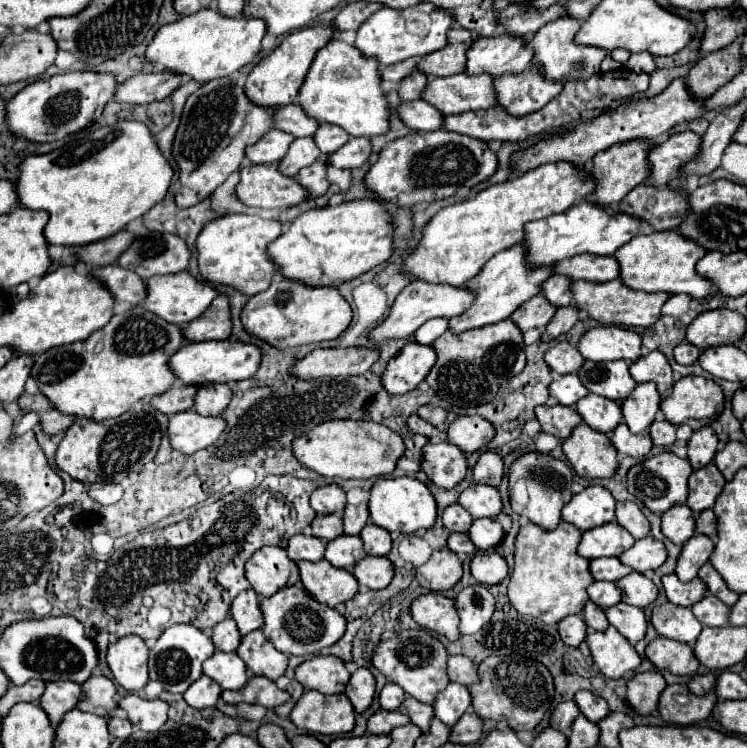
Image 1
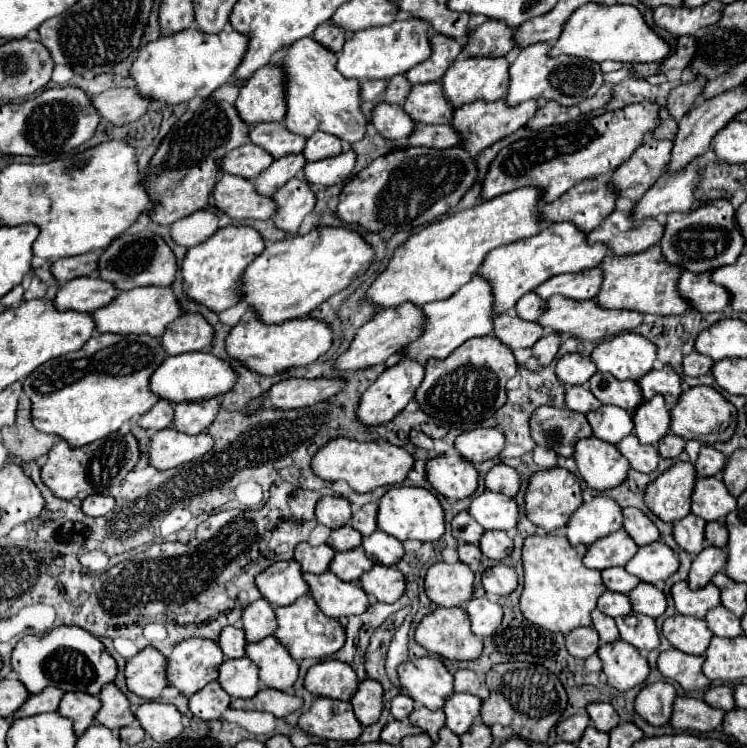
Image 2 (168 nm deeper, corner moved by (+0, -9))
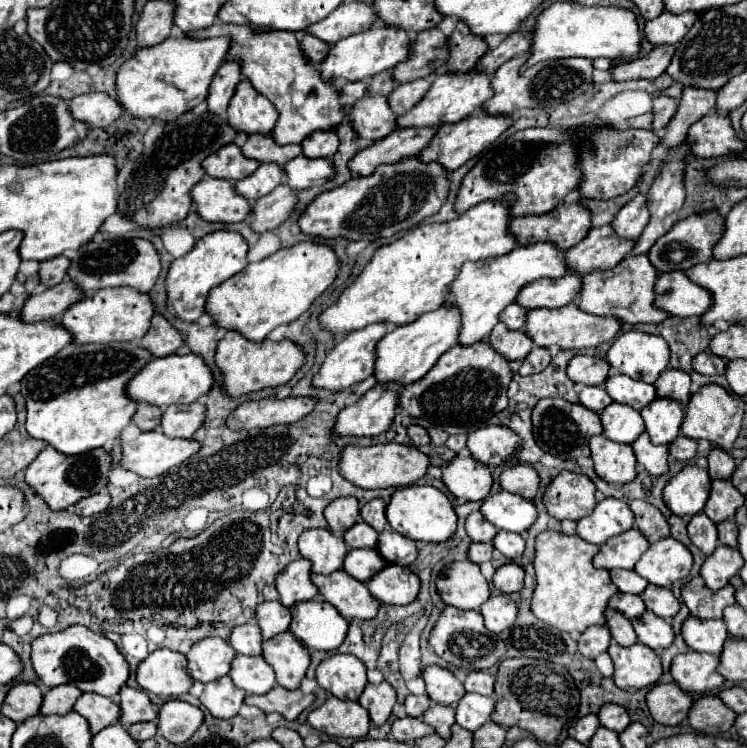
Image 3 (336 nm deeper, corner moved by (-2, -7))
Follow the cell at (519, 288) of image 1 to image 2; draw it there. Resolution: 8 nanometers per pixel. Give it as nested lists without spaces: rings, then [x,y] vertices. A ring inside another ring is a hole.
[[[474,276],[456,294],[452,294],[446,300],[426,304],[422,308],[422,312],[424,312],[422,334],[416,340],[408,342],[408,346],[402,348],[402,354],[406,358],[418,360],[418,362],[426,362],[430,358],[442,360],[442,358],[450,356],[468,338],[486,336],[492,332],[492,290],[484,278]]]

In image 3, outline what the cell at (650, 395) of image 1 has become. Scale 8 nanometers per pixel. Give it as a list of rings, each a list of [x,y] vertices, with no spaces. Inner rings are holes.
[[[656,398],[646,408],[642,408],[640,414],[646,422],[646,432],[652,444],[670,444],[680,434],[684,412],[678,402]]]

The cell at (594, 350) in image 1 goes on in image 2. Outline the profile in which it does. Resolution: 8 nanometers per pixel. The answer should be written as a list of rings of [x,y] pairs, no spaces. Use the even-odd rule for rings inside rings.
[[[626,332],[600,342],[592,352],[592,362],[600,372],[610,372],[618,380],[640,380],[652,370],[656,346],[642,334]]]

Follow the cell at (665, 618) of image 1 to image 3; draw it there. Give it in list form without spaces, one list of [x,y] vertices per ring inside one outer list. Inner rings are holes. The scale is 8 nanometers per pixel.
[[[690,616],[682,624],[682,638],[694,652],[720,654],[722,644],[728,638],[728,630],[722,620],[698,620]]]

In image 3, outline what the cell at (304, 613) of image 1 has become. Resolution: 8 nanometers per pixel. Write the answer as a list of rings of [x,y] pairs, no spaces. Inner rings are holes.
[[[314,598],[290,608],[290,632],[302,640],[308,650],[336,650],[348,632],[348,620],[326,600]]]

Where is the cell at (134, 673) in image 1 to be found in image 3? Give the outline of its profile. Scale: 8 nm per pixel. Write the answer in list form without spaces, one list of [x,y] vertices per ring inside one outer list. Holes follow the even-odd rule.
[[[168,648],[150,652],[150,656],[138,664],[136,682],[146,692],[168,698],[186,694],[194,684],[186,670],[186,656]]]

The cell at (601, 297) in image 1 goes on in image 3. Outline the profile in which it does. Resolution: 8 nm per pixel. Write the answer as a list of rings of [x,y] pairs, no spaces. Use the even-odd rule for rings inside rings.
[[[576,302],[568,304],[566,308],[538,308],[528,312],[526,320],[526,332],[534,340],[536,346],[550,348],[552,344],[558,344],[562,350],[580,350],[580,348],[594,348],[602,342],[612,340],[622,328],[622,322],[614,316],[594,316],[578,308]]]

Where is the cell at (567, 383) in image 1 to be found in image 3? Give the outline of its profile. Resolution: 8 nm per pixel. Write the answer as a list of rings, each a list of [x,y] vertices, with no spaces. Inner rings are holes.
[[[584,386],[584,390],[580,392],[580,404],[588,410],[602,412],[602,408],[612,404],[612,400],[602,386]]]

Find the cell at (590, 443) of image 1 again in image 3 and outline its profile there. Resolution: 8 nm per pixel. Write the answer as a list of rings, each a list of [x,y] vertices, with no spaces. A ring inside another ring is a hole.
[[[606,436],[590,438],[590,458],[598,478],[610,484],[626,484],[636,476],[636,458],[628,444],[606,440]]]

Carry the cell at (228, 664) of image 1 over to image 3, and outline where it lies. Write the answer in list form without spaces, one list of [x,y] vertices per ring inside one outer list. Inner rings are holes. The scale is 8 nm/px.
[[[236,654],[228,676],[246,694],[266,694],[276,684],[274,670],[266,664],[262,656]]]

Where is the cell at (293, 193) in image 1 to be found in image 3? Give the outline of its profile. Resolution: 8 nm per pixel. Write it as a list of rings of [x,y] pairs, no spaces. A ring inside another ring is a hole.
[[[206,176],[192,188],[192,200],[208,222],[242,222],[252,216],[252,202],[240,196],[228,180]]]

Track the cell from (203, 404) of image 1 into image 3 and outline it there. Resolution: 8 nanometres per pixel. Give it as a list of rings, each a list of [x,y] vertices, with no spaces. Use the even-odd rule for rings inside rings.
[[[194,402],[188,406],[172,404],[162,414],[162,432],[170,438],[192,438],[194,432],[204,424],[206,408],[202,402]]]

